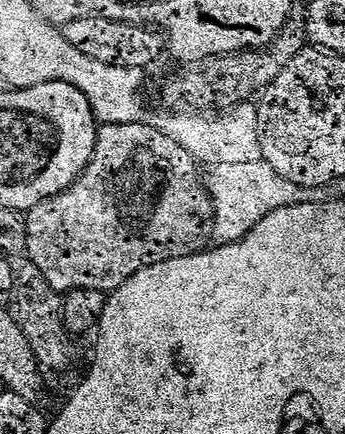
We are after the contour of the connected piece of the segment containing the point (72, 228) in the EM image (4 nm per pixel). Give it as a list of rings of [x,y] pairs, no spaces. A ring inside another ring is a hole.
[[[150,123],[145,124],[104,124],[99,128],[99,139],[95,146],[95,153],[89,162],[89,166],[84,170],[79,179],[67,189],[65,195],[54,196],[51,200],[41,202],[26,213],[25,223],[27,225],[27,247],[26,255],[31,255],[33,263],[39,267],[39,272],[48,280],[50,287],[60,294],[66,294],[74,288],[84,288],[85,290],[97,290],[104,294],[115,292],[133,274],[147,268],[147,256],[151,256],[151,266],[157,266],[161,262],[169,262],[173,258],[185,258],[183,253],[183,224],[207,224],[213,226],[215,211],[213,202],[203,185],[201,168],[198,168],[196,157],[189,155],[173,138],[165,138],[162,127],[151,128]]]

